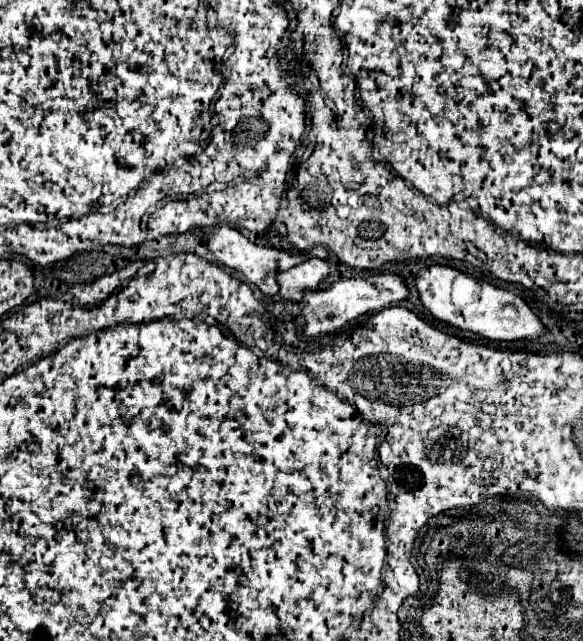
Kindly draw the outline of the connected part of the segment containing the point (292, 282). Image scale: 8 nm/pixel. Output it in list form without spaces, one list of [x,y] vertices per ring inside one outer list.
[[[308,259],[288,271],[278,273],[280,295],[290,301],[302,299],[306,291],[318,289],[318,283],[330,275],[330,263],[324,259]]]

